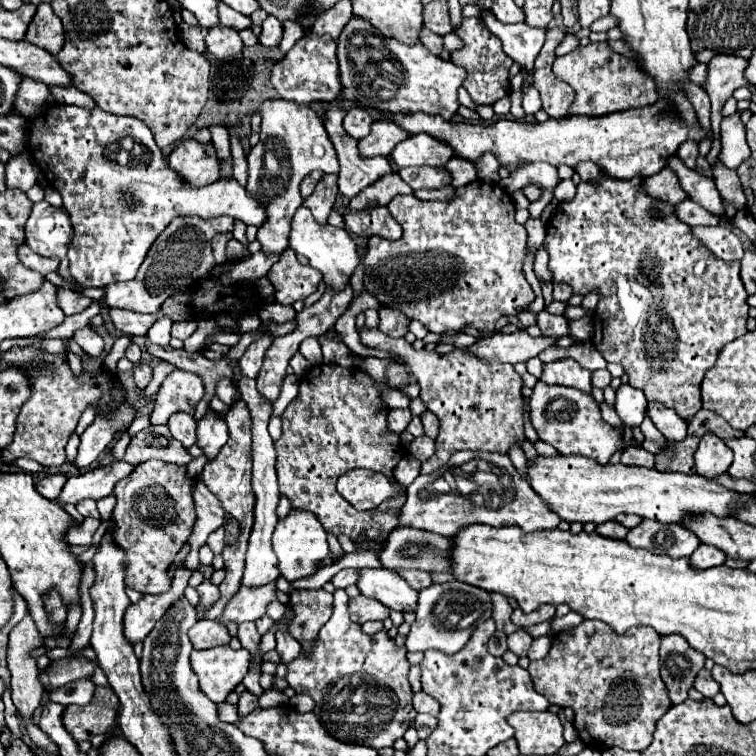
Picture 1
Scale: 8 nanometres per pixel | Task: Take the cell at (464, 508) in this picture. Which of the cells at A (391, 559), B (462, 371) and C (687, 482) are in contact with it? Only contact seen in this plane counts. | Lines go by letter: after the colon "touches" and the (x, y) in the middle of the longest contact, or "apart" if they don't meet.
A: touches (426, 530)
B: touches (464, 450)
C: touches (544, 501)

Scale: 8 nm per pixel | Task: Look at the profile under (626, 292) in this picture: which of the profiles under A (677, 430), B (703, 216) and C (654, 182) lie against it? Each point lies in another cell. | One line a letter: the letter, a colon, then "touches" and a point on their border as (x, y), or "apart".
A: touches (670, 408)
B: touches (679, 218)
C: touches (653, 198)

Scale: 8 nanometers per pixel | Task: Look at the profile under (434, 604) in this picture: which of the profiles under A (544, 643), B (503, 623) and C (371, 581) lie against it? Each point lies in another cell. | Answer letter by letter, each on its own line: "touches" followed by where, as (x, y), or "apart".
A: apart
B: touches (491, 603)
C: touches (417, 601)

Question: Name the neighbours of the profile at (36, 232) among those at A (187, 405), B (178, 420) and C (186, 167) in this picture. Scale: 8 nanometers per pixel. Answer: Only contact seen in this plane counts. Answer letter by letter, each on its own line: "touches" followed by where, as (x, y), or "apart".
A: apart
B: apart
C: apart

